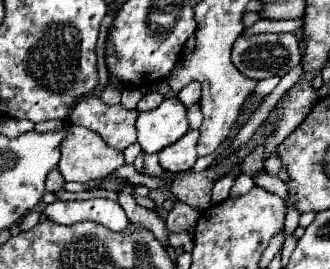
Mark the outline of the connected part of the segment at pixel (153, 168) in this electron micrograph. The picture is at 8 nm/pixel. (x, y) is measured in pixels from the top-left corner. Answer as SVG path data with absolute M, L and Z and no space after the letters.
M144 154L143 173L147 173L147 175L161 175L163 173L157 154Z

